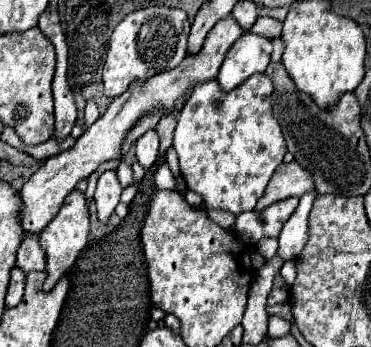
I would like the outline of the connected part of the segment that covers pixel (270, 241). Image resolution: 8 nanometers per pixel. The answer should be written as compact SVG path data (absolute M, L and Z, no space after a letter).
M263 238L261 239L256 248L258 252L266 259L271 259L277 252L278 239L277 238Z

